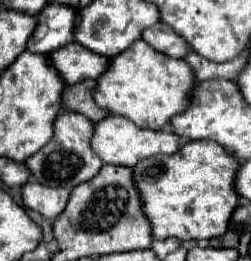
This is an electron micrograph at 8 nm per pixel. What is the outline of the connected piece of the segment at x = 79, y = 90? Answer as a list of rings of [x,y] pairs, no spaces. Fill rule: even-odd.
[[[81,81],[77,85],[69,85],[63,93],[63,103],[67,109],[71,111],[77,111],[77,113],[83,113],[87,115],[91,121],[99,123],[101,119],[105,119],[109,115],[107,109],[99,107],[95,101],[93,101],[93,91],[97,87],[97,81]]]

